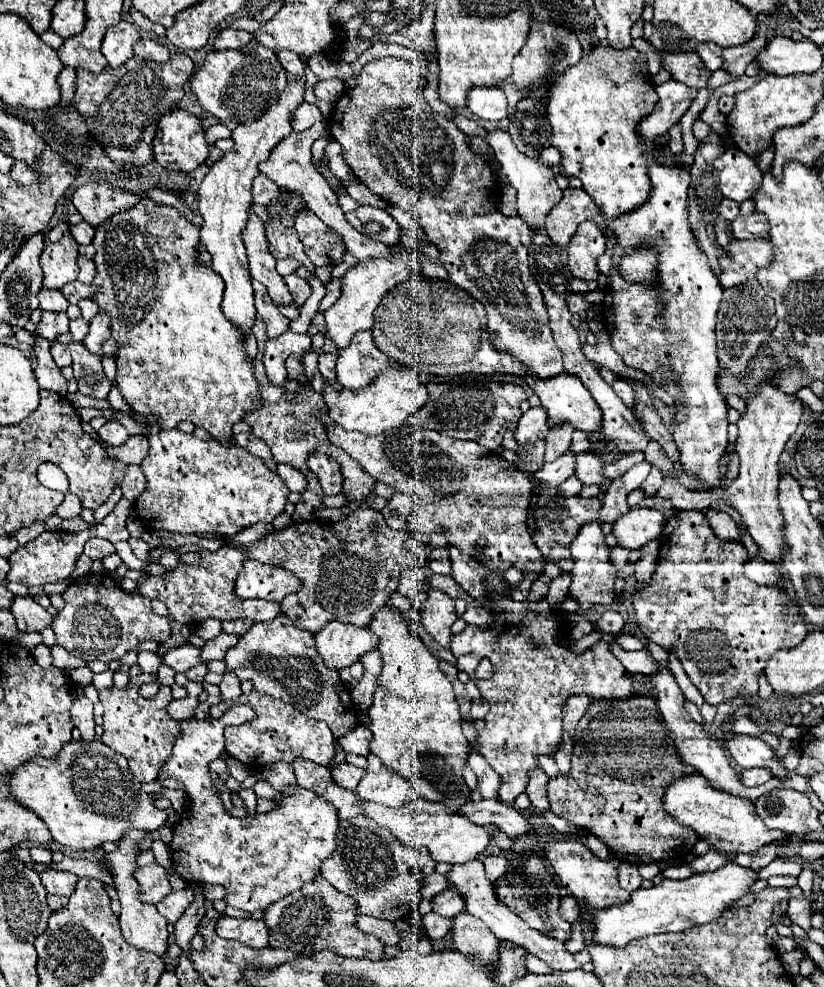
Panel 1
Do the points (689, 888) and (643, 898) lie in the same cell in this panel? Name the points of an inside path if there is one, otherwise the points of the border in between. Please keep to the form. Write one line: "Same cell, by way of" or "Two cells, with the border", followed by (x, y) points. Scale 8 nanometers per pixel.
Same cell, by way of (671, 888)

